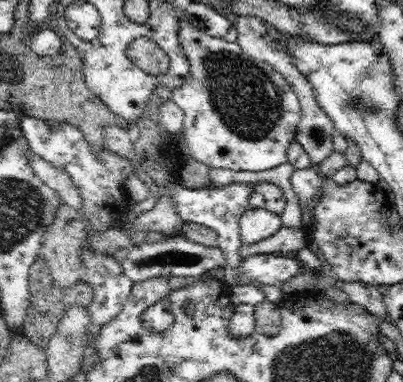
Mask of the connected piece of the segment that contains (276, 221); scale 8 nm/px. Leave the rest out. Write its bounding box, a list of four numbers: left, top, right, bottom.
[238,208,282,246]

